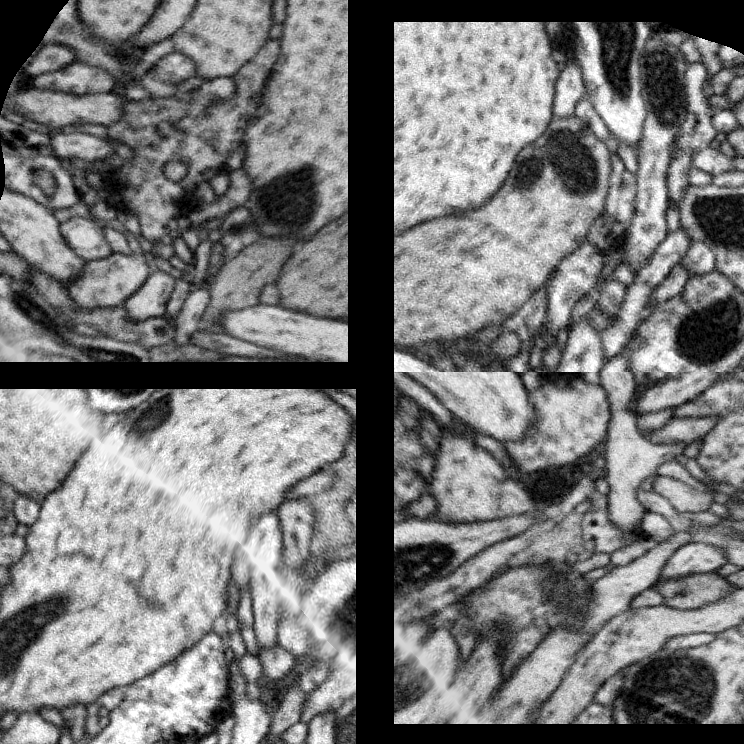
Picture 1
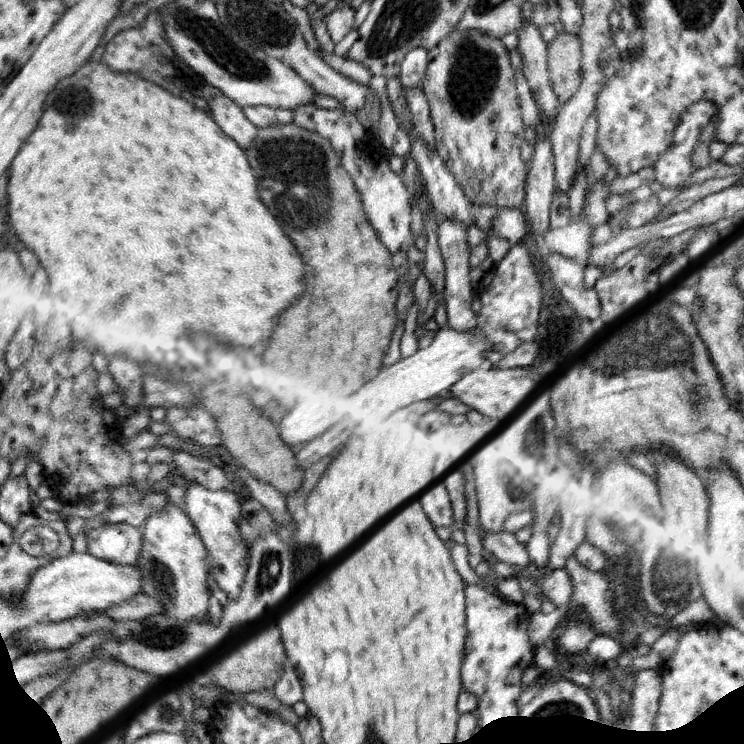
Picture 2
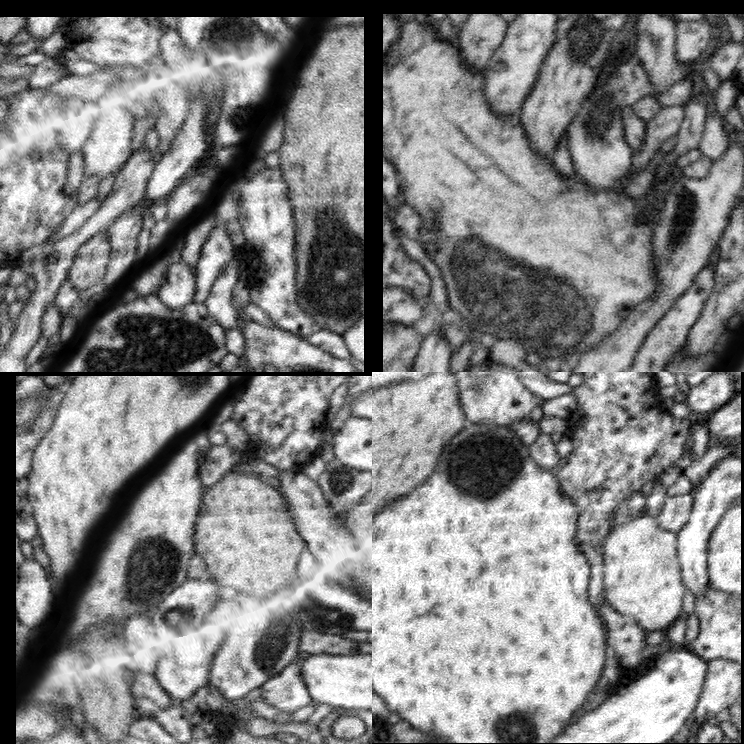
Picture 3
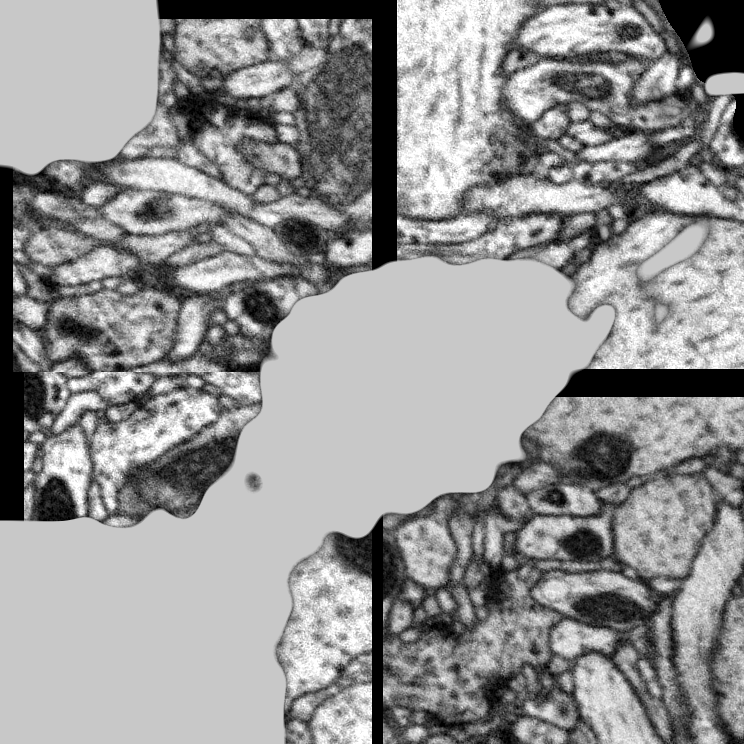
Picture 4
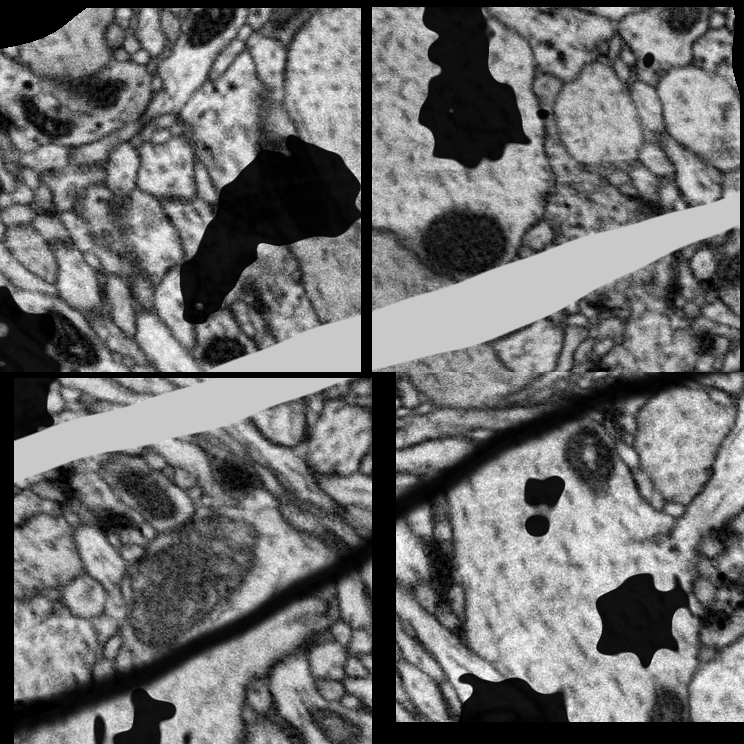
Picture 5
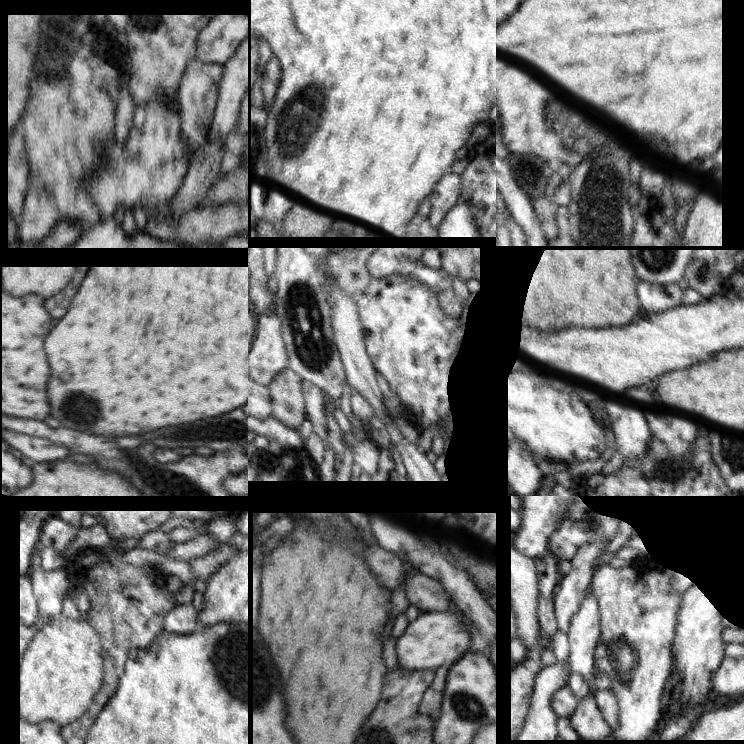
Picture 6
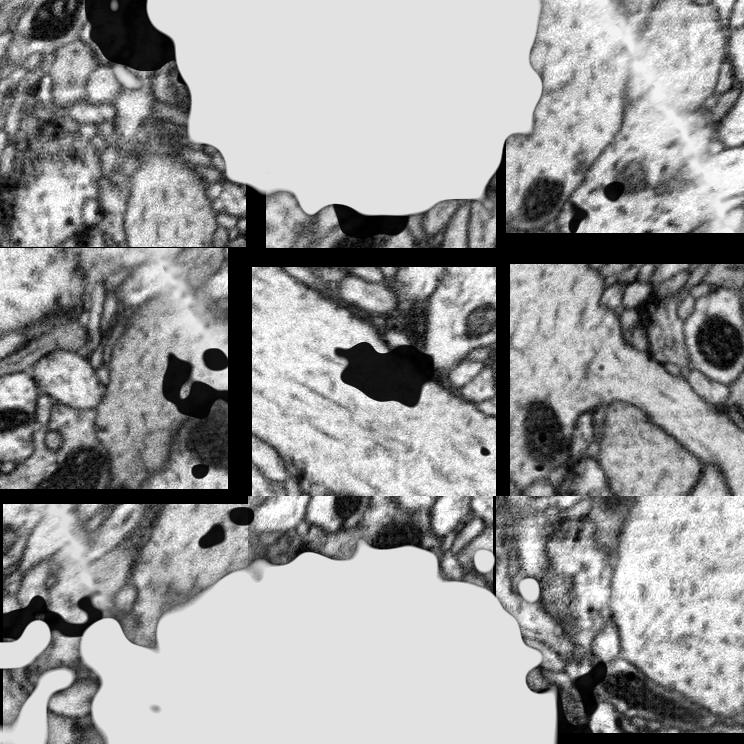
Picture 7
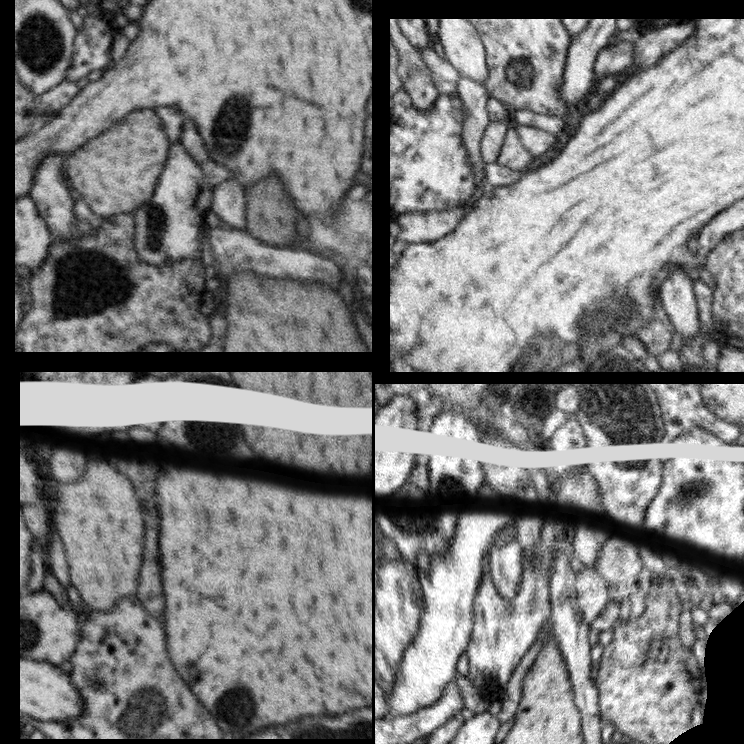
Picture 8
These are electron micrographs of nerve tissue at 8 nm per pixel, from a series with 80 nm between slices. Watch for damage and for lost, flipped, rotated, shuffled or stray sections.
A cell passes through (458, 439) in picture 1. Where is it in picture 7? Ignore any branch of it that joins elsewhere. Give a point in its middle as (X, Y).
(68, 378)

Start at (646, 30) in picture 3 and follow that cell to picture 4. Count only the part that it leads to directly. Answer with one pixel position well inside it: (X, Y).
(658, 80)

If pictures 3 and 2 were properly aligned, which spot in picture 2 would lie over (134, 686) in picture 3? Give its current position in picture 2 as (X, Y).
(248, 484)

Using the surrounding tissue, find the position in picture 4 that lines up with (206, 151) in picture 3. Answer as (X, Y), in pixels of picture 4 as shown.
(202, 290)

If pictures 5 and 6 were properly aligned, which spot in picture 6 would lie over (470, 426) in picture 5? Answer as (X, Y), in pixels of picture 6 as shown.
(372, 549)

